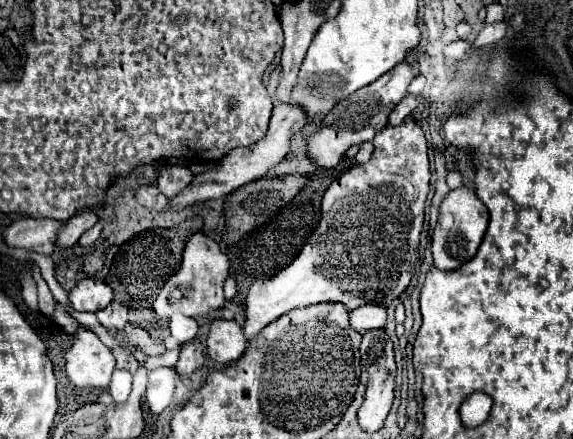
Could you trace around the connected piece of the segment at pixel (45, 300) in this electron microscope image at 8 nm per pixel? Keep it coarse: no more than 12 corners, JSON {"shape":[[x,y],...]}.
{"shape":[[33,269],[39,289],[39,309],[45,315],[53,315],[55,297],[51,295],[41,273]]}

